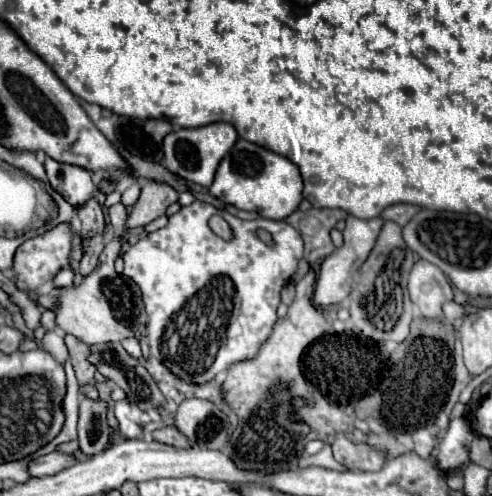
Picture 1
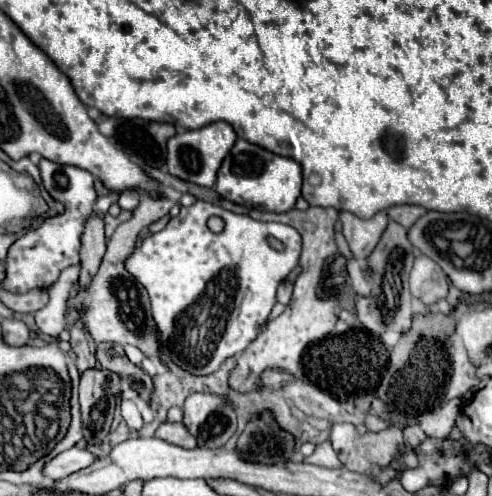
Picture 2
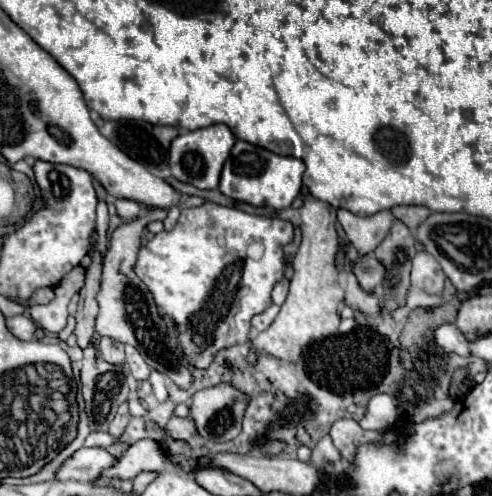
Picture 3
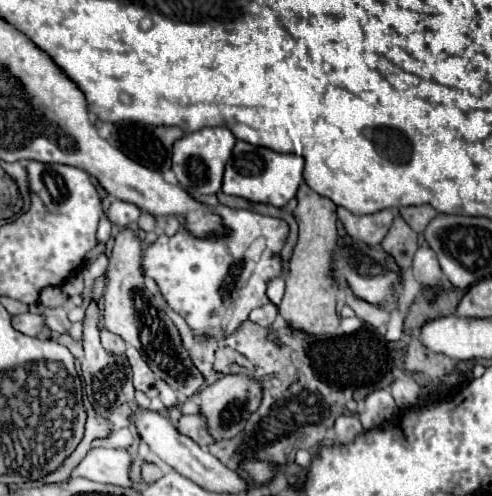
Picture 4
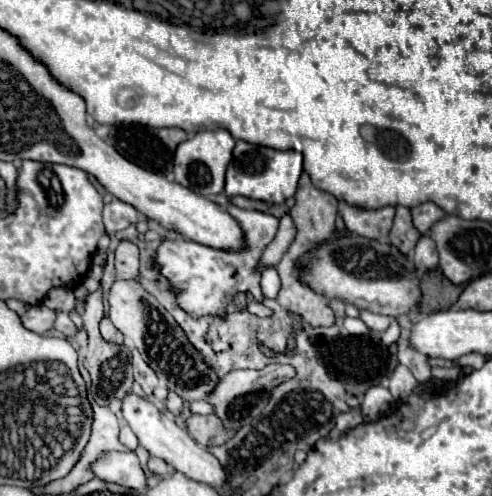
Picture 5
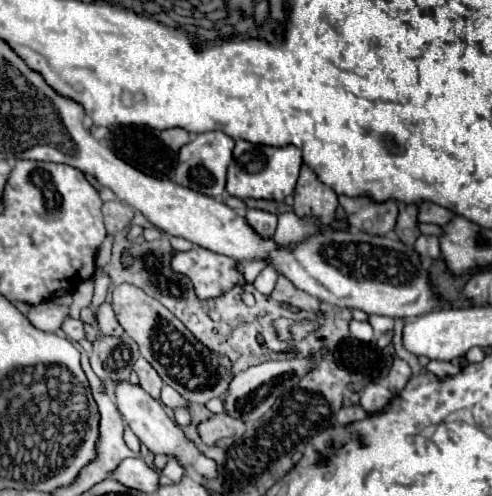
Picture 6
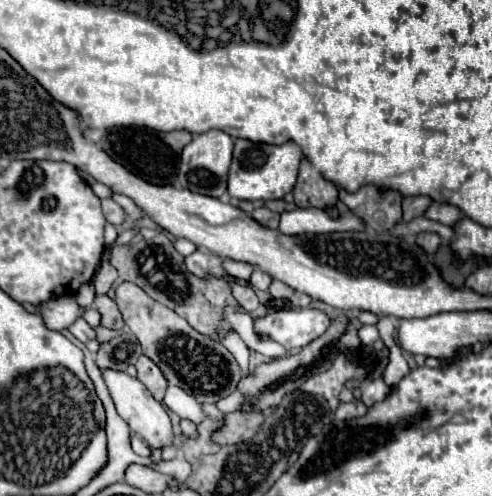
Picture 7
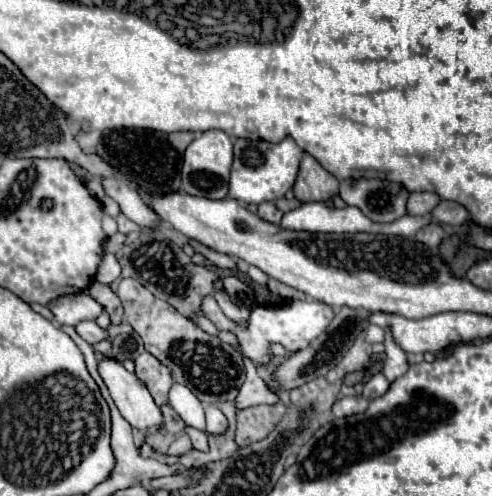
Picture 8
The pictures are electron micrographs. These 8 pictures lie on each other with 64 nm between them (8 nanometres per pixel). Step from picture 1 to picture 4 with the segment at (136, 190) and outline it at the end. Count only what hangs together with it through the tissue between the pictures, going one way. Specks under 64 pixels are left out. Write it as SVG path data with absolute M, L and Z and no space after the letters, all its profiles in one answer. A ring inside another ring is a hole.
M114 200L112 206L108 208L108 218L112 224L124 228L130 226L132 222L136 222L140 216L140 208L136 208L134 204L128 204L124 200Z

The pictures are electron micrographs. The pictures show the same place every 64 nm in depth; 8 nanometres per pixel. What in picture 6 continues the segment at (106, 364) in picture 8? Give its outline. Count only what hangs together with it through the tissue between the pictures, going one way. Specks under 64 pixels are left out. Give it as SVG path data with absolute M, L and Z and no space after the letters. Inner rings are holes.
M122 382L116 386L116 400L118 400L118 410L120 414L126 418L128 426L132 428L132 432L138 436L138 440L152 452L152 454L164 454L170 456L174 460L178 460L178 464L182 468L192 468L198 476L208 476L212 480L212 476L216 476L216 462L212 458L208 458L206 454L202 454L196 444L192 440L186 438L186 434L182 432L182 428L164 412L162 404L158 400L154 400L152 396L148 396L142 388L132 386L130 382Z

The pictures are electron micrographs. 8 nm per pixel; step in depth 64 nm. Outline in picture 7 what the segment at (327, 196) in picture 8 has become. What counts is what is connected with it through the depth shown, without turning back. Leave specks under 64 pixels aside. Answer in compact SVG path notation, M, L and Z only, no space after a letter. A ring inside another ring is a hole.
M302 160L300 164L298 182L292 194L298 208L328 210L338 202L338 188L332 182L324 180L308 160Z

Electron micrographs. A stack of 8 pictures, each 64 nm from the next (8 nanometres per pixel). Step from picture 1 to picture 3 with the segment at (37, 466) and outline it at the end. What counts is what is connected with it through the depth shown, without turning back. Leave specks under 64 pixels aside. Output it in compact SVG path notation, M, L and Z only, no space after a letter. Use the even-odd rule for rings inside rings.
M80 448L56 472L56 480L94 480L102 468L114 462L106 450L100 448Z

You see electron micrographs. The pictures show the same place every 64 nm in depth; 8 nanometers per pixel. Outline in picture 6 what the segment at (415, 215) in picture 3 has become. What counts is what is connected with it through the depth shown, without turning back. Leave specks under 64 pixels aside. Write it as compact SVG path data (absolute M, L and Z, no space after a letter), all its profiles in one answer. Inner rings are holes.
M422 202L418 206L418 222L420 224L438 224L438 226L444 226L446 222L450 222L452 218L452 212L438 206L438 204L432 204L432 202Z

